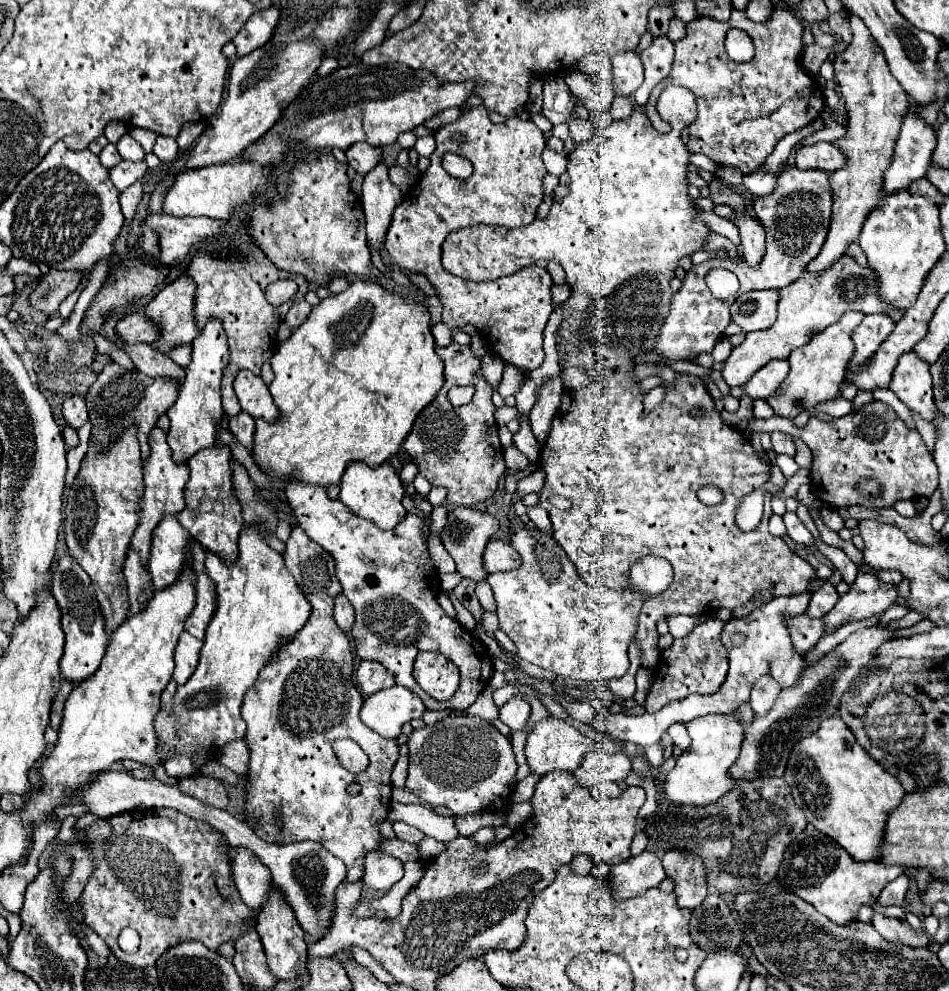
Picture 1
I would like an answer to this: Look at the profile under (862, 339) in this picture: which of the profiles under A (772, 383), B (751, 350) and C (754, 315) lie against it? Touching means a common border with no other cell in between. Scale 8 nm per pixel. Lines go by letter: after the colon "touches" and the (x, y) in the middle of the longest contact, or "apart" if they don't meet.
A: apart
B: touches (875, 313)
C: apart

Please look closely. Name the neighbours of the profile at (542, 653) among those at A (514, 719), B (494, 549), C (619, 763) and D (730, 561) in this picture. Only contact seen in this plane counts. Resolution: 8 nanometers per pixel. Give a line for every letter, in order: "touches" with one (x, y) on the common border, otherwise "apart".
A: apart
B: touches (512, 569)
C: apart
D: touches (628, 578)

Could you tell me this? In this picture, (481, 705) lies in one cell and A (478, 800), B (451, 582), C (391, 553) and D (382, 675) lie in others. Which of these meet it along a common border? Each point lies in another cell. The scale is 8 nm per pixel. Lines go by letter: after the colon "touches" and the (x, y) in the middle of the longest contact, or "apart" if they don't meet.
A: touches (477, 716)
B: apart
C: touches (476, 698)
D: apart

